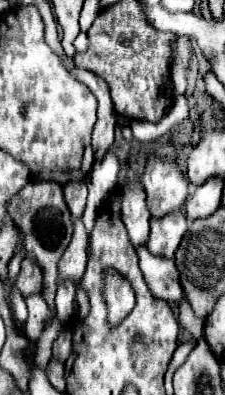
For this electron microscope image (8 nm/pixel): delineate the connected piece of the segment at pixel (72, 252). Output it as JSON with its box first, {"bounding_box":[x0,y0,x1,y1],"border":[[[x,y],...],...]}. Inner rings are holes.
{"bounding_box":[58,218,88,280],"border":[[[74,218],[74,236],[72,242],[68,244],[62,260],[58,262],[58,270],[60,270],[60,280],[62,278],[72,278],[72,280],[80,280],[80,276],[86,270],[86,246],[88,246],[88,234],[86,234],[86,226],[80,218]]]}

